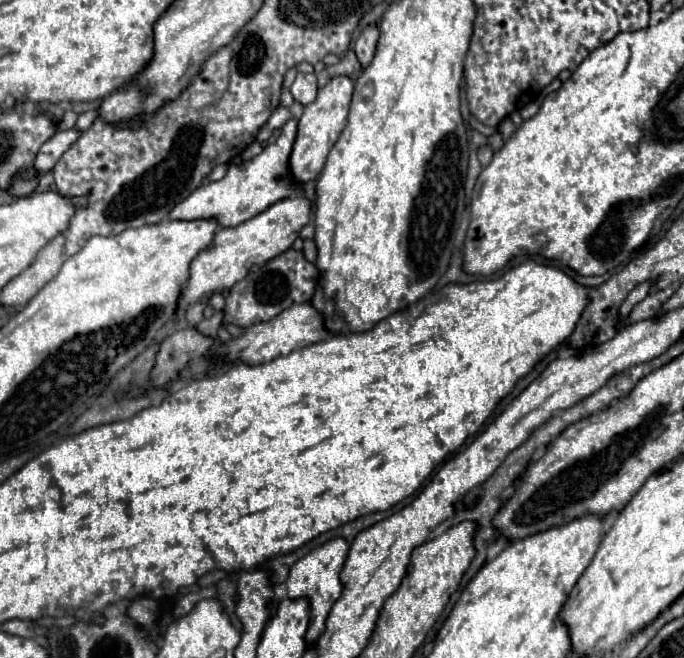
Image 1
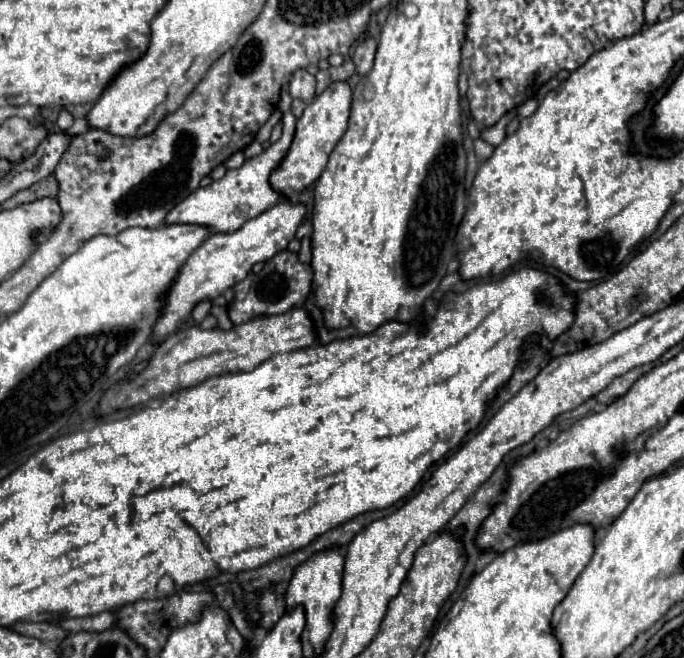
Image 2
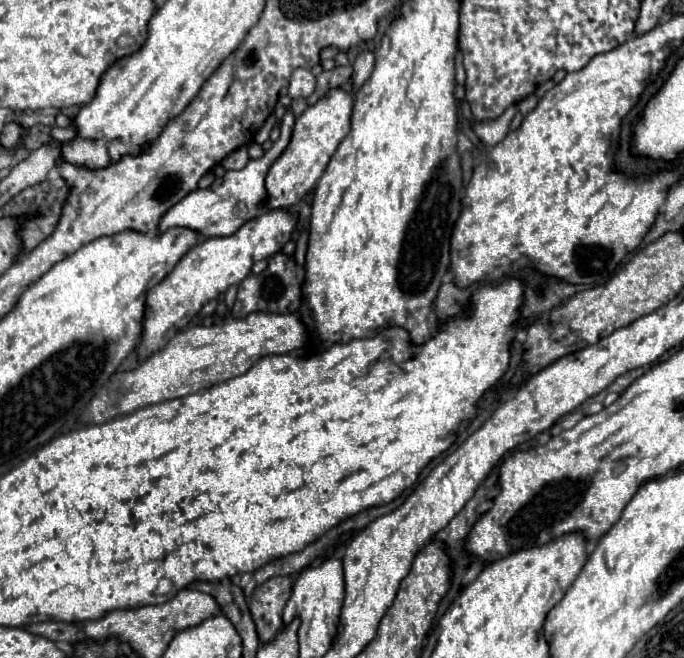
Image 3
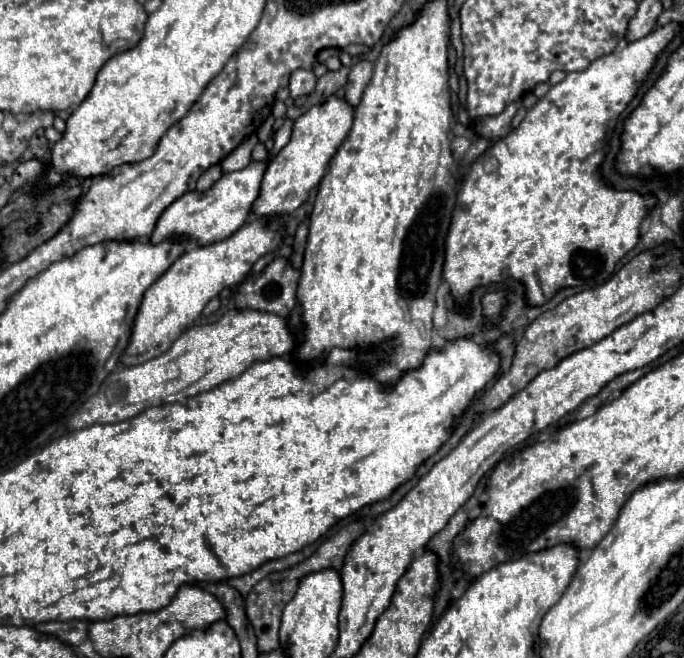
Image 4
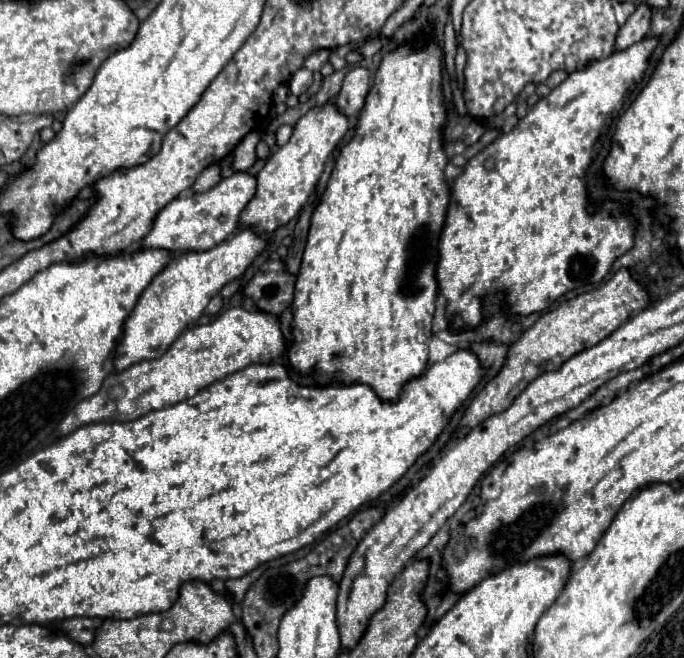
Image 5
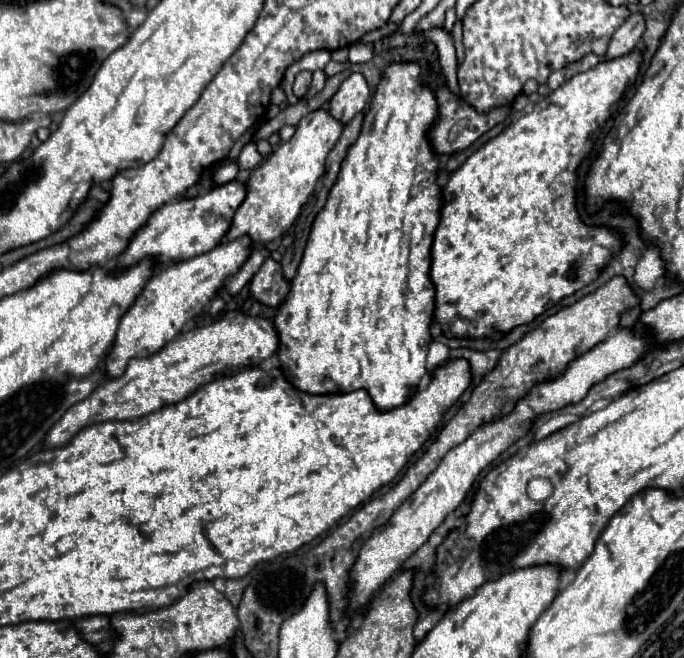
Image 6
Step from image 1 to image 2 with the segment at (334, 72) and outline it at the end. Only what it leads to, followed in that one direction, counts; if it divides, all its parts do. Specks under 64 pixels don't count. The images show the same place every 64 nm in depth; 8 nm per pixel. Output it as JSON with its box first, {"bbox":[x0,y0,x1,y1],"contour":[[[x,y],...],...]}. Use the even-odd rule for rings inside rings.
{"bbox":[328,58,356,80],"contour":[[[346,58],[344,64],[340,64],[340,66],[336,66],[336,68],[330,66],[328,72],[330,72],[330,78],[332,78],[332,80],[348,80],[350,76],[354,76],[356,66],[354,66],[352,58]]]}

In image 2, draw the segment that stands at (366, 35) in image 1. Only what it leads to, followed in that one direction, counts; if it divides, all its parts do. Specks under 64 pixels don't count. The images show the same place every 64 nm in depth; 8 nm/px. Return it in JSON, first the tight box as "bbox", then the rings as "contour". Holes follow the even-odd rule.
{"bbox":[354,38,376,76],"contour":[[[366,38],[362,40],[356,50],[354,50],[354,64],[356,64],[356,70],[364,76],[370,72],[372,64],[374,64],[374,54],[376,54],[376,40],[374,38]]]}

